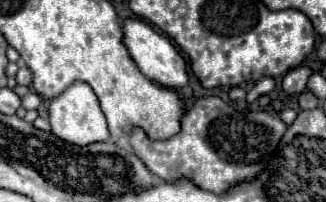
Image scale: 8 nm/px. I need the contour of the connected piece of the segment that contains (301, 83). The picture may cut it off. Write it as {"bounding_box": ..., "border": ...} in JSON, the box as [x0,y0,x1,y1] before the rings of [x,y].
{"bounding_box":[282,67,310,95],"border":[[[296,67],[292,71],[288,71],[282,79],[282,89],[288,93],[288,95],[300,95],[306,91],[306,81],[310,77],[310,69],[308,67]]]}

